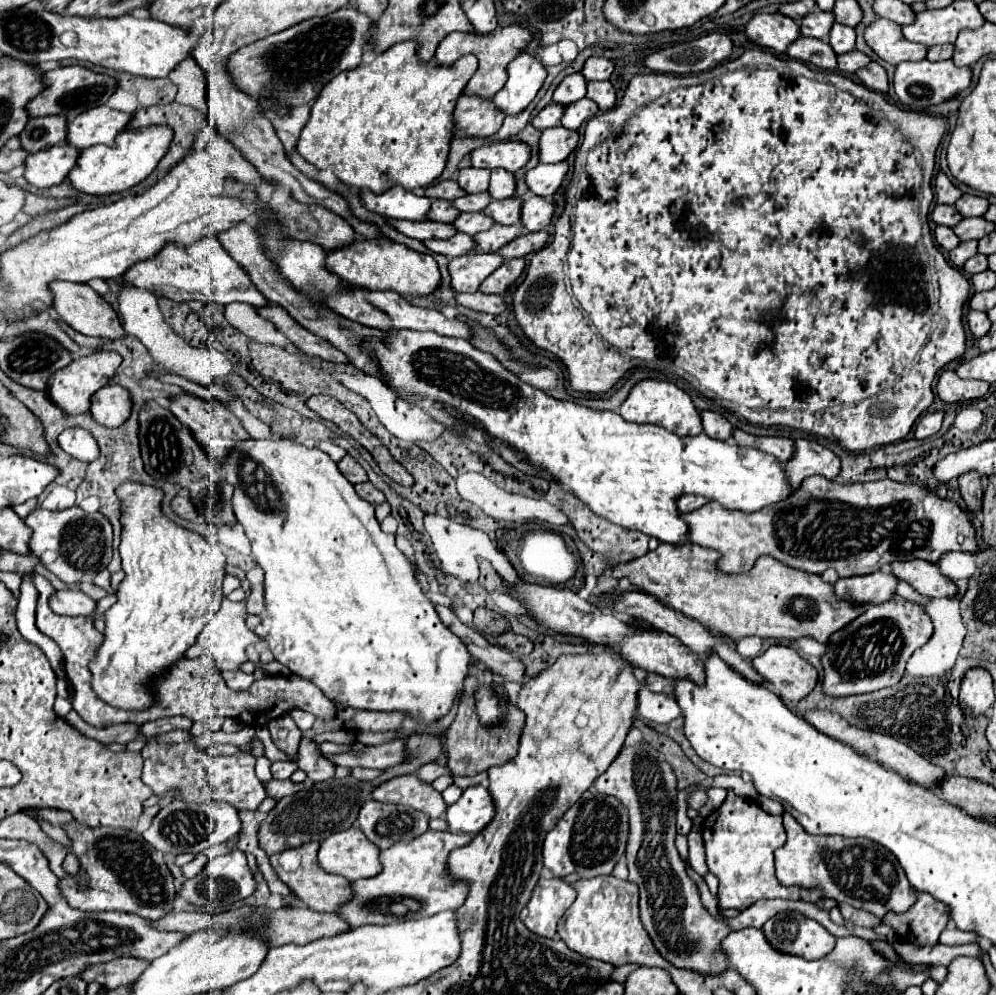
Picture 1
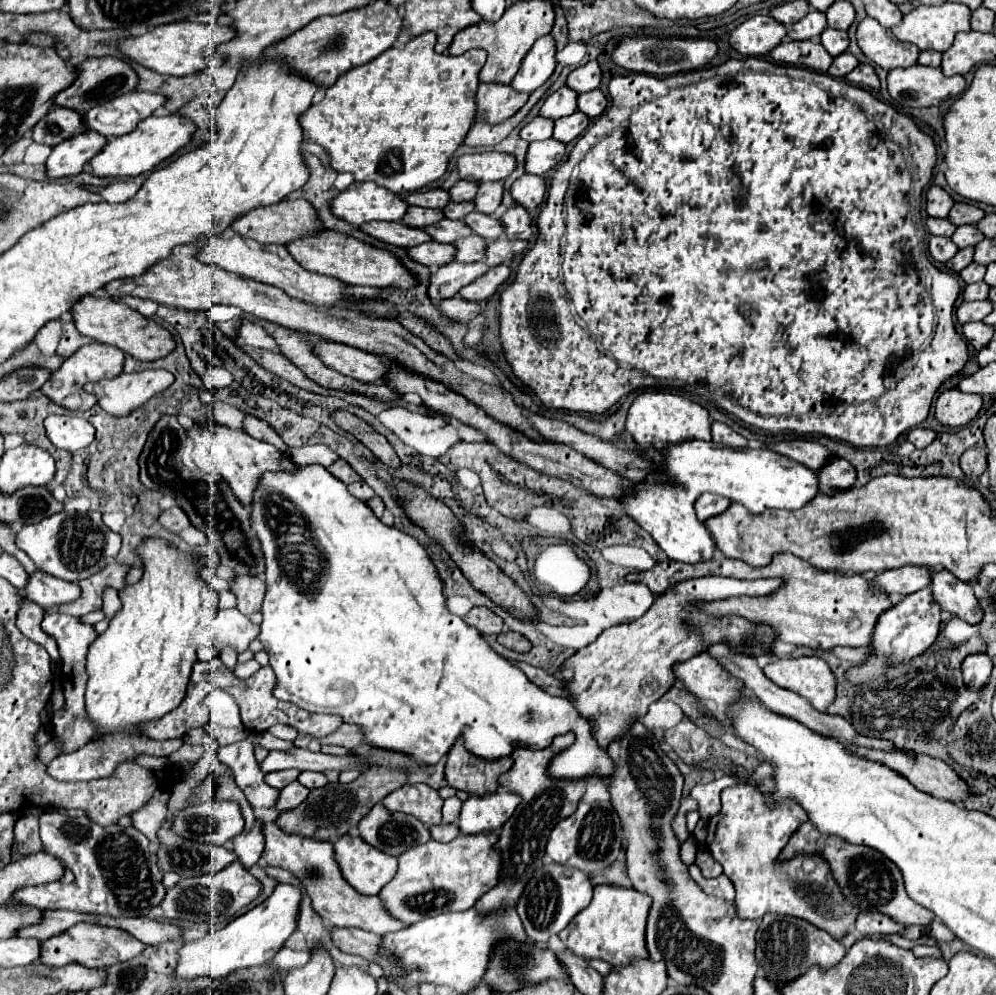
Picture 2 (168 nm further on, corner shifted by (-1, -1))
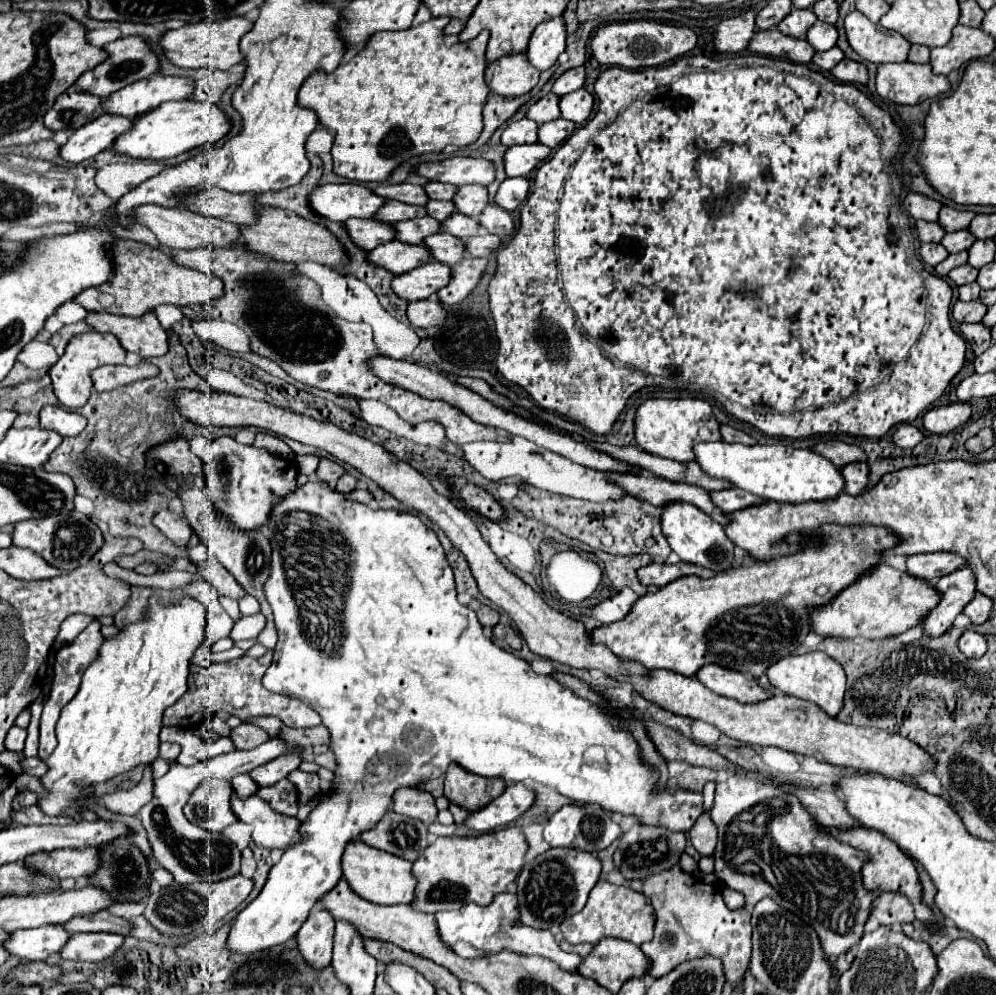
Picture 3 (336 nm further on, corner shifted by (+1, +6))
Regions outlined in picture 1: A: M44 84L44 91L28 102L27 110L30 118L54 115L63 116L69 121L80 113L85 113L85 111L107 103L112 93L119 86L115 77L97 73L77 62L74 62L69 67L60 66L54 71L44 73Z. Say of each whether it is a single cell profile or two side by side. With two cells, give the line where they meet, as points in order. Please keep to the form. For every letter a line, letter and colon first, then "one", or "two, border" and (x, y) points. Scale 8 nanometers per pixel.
A: one

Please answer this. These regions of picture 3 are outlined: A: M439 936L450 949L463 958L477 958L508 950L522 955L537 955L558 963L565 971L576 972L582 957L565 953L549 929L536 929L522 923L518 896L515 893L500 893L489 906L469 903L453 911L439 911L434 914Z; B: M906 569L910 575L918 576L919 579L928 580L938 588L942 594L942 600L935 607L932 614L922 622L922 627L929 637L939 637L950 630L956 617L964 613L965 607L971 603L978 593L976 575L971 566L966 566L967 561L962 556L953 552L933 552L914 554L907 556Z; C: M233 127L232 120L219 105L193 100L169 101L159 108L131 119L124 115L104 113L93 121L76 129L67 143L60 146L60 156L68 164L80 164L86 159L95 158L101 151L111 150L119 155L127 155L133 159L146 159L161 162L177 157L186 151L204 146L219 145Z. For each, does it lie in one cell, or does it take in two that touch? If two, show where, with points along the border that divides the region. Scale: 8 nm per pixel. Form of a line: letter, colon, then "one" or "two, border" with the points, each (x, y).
A: one
B: two, border (965, 566), (963, 565), (957, 570), (945, 574), (935, 584)
C: two, border (134, 120), (132, 126), (123, 132), (112, 143), (110, 148)

